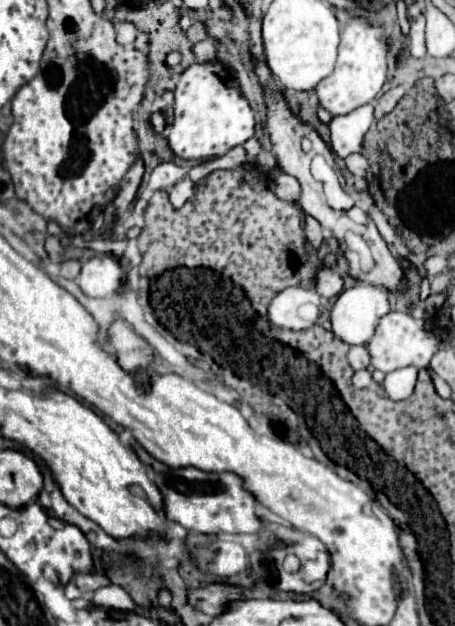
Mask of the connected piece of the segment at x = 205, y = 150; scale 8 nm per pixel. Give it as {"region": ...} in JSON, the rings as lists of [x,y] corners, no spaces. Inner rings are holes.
{"region":[[[195,62],[183,72],[175,88],[175,110],[173,124],[169,128],[167,140],[175,156],[201,160],[227,154],[231,148],[245,144],[255,134],[255,110],[249,100],[241,94],[239,86],[229,86],[219,74],[211,70],[213,64]]]}

